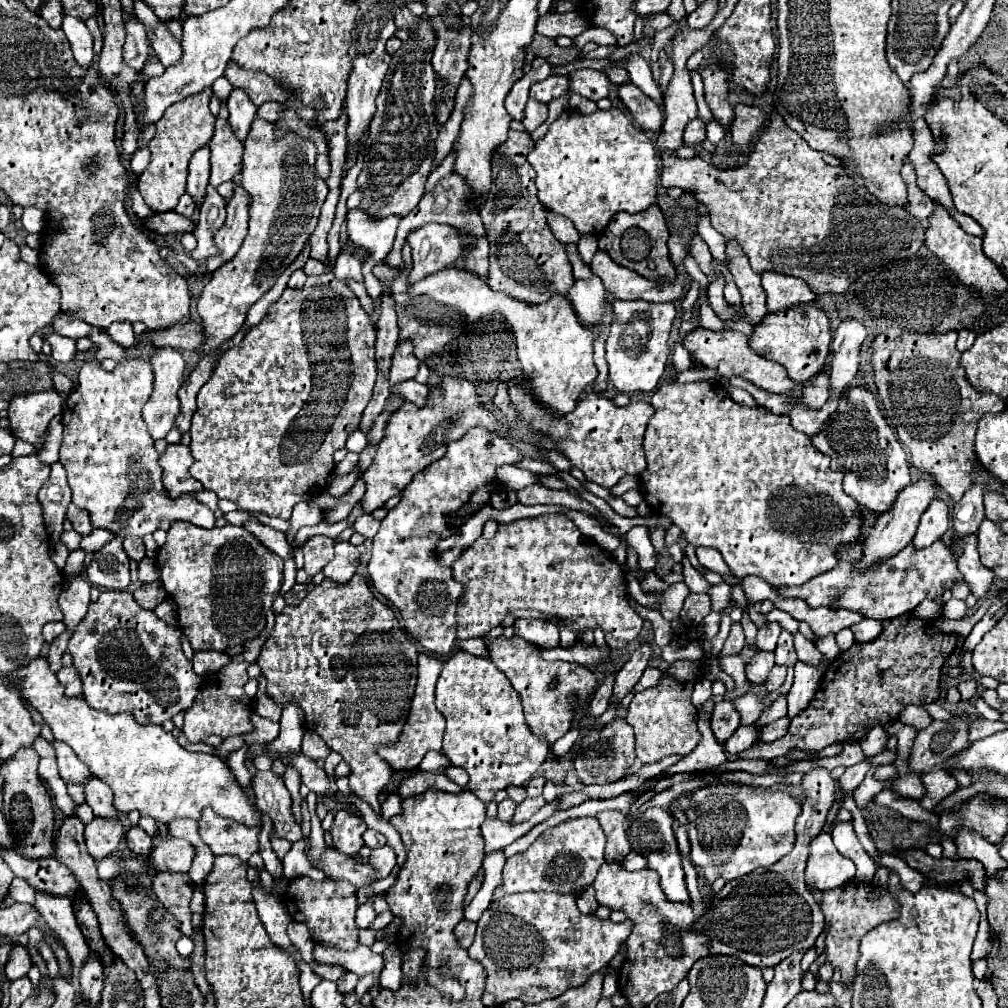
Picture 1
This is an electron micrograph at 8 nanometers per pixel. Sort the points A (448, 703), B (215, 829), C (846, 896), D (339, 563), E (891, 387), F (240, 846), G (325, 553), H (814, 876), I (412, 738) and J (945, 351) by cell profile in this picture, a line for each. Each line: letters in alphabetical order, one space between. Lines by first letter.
A
B F
C
D
E J
G
H
I

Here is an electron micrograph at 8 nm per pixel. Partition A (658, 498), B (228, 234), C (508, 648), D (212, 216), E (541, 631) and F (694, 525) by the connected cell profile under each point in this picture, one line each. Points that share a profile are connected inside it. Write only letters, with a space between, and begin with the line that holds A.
A F
B
C
D
E

